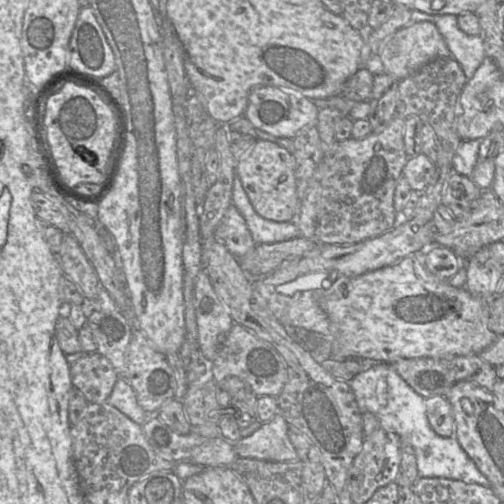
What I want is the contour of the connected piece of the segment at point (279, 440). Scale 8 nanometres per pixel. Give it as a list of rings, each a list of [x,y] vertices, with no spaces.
[[[277,412],[258,430],[235,443],[234,449],[241,458],[276,462],[299,461],[297,452],[288,437],[288,429],[288,423]]]

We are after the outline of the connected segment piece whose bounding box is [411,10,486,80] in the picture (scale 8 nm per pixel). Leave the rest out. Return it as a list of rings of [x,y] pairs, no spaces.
[[[418,10],[411,11],[411,20],[414,23],[429,21],[436,25],[466,79],[472,79],[486,56],[480,35],[465,34],[458,26],[457,15],[429,15]]]

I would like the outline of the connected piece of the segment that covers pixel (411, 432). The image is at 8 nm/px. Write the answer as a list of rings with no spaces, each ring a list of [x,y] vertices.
[[[377,363],[347,382],[355,396],[361,414],[374,414],[381,428],[408,441],[416,457],[420,478],[445,478],[490,487],[487,478],[478,470],[454,437],[441,437],[429,425],[425,399],[417,394],[390,366]]]

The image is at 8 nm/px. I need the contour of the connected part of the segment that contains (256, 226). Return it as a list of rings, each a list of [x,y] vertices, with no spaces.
[[[237,174],[233,180],[232,204],[244,218],[256,245],[282,242],[299,236],[295,221],[276,222],[258,215],[252,207]]]

